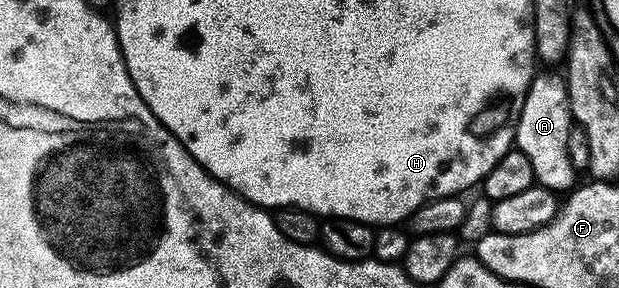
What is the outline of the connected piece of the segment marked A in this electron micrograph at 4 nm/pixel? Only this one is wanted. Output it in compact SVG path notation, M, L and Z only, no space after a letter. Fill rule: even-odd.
M536 75L529 90L523 95L521 114L519 121L515 123L514 147L523 152L525 158L529 158L536 181L556 194L566 193L577 184L577 169L570 161L568 145L572 127L566 79L562 75Z

